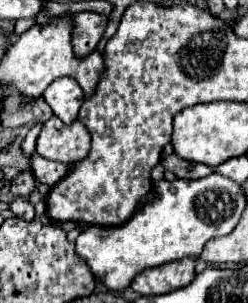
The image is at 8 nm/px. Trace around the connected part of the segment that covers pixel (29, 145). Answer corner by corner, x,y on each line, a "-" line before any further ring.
36,124
36,126
26,134
26,138
24,138
22,146
20,146
22,154
24,154
28,160
30,160
30,156
36,152
36,138
38,138
38,132
40,132
40,124

